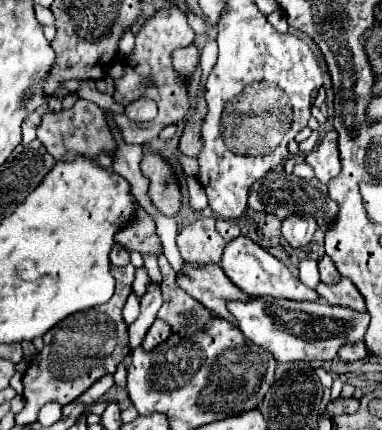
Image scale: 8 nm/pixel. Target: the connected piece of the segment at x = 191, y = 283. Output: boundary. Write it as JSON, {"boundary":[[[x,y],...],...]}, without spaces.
{"boundary":[[[184,261],[182,273],[178,275],[178,285],[196,301],[200,301],[204,307],[208,307],[214,315],[228,319],[234,325],[236,319],[228,313],[226,299],[240,299],[240,301],[250,299],[230,283],[230,279],[222,273],[220,265],[212,265],[212,263],[210,267],[190,267]]]}

